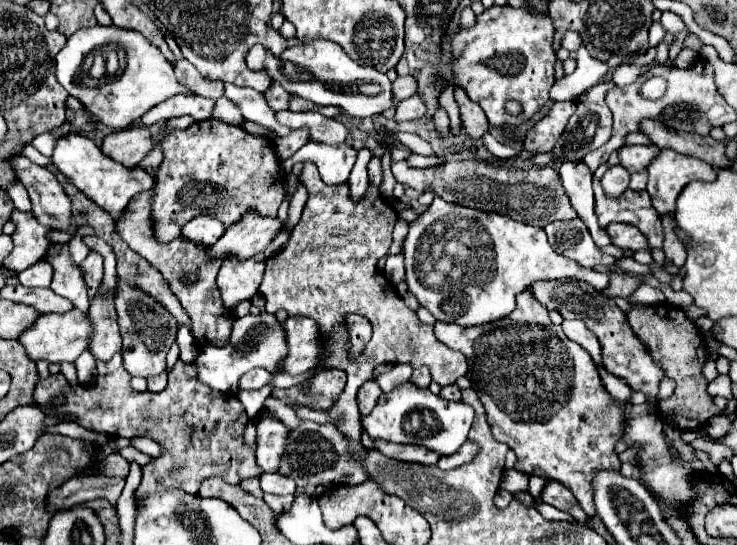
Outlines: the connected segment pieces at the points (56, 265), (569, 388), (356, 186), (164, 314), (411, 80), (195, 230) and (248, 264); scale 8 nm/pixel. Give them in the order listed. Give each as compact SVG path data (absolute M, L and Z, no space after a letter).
M52 244L46 250L46 262L52 264L54 276L52 276L52 290L64 298L68 298L78 310L88 312L90 308L90 298L88 298L88 288L82 280L80 266L74 264L68 244Z
M528 290L516 296L516 308L508 320L496 320L468 328L436 320L434 334L442 344L452 350L460 350L468 358L470 370L466 378L474 384L472 388L478 390L478 398L486 408L492 436L514 450L514 468L526 476L544 476L562 482L572 490L582 508L594 516L594 472L606 468L614 472L620 470L620 460L614 452L614 446L620 440L622 408L614 406L608 398L590 354L576 342L568 340L562 332L562 326L550 322L548 310L542 304L536 304L536 300L528 296Z
M366 148L360 150L358 152L358 160L356 160L356 164L352 168L352 174L350 174L350 180L348 180L350 194L354 196L356 202L360 202L366 196L366 192L368 192L368 172L366 172L366 166L368 166L370 158L372 158L372 154Z
M118 282L114 300L116 300L116 312L118 312L118 326L124 338L124 350L122 350L124 368L130 372L130 376L142 376L142 378L164 372L166 354L172 342L176 340L176 332L180 326L176 318L150 294L126 282Z
M398 76L396 78L396 82L392 84L394 86L394 98L396 100L406 100L406 98L410 98L410 96L414 96L416 94L416 78L414 76Z
M196 216L182 228L184 238L194 240L198 244L206 244L206 246L216 244L224 232L226 232L226 226L212 216Z
M256 254L246 260L228 258L218 272L218 288L224 306L232 310L240 300L250 300L262 282L264 274L264 254Z

